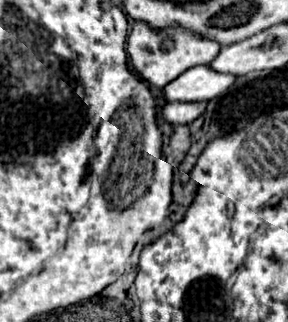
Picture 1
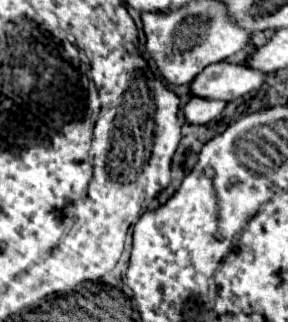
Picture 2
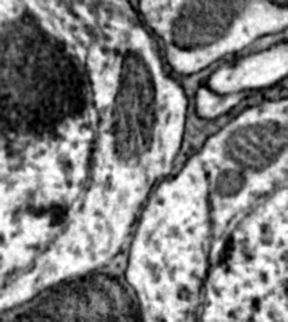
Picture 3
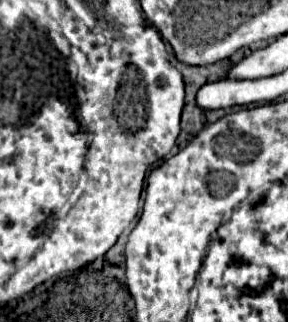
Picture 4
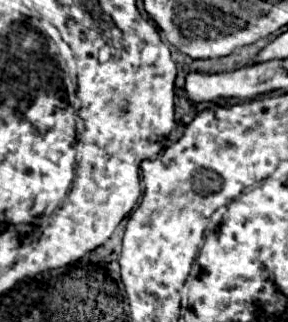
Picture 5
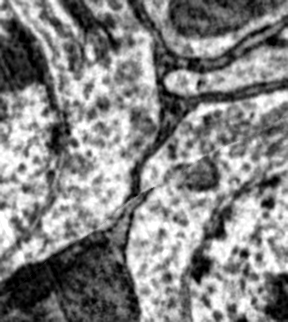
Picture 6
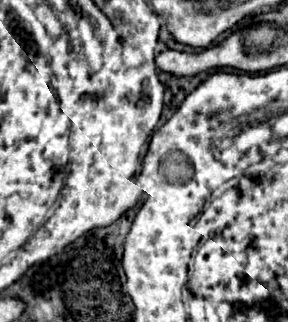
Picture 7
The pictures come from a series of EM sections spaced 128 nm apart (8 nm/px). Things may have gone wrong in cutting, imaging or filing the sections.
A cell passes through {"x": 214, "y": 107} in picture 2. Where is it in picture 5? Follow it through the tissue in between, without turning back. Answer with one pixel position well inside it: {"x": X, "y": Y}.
{"x": 251, "y": 81}

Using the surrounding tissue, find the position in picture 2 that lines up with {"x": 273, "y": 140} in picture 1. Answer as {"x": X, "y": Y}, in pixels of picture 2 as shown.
{"x": 279, "y": 145}

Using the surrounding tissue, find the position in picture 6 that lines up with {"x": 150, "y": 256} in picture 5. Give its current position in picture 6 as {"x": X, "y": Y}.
{"x": 158, "y": 251}

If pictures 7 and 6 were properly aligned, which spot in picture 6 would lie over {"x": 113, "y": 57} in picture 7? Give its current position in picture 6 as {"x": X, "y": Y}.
{"x": 112, "y": 69}

